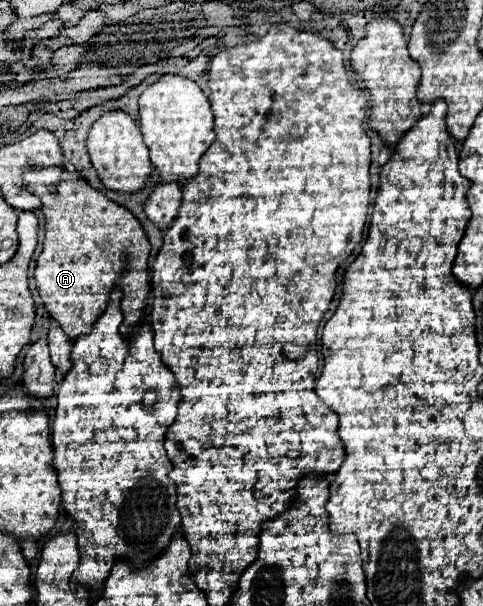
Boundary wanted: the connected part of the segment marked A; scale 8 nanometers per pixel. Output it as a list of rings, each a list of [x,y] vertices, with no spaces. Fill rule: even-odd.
[[[26,170],[24,184],[28,192],[38,196],[44,204],[42,214],[46,238],[36,260],[34,280],[50,318],[54,318],[66,332],[70,342],[74,342],[78,336],[88,334],[98,316],[104,314],[112,288],[122,288],[124,298],[128,298],[128,304],[124,304],[122,336],[130,336],[130,332],[134,332],[134,328],[146,316],[150,294],[150,242],[142,230],[142,224],[124,206],[110,202],[86,180],[80,180],[80,174],[74,170]],[[126,270],[130,274],[122,276]]]

